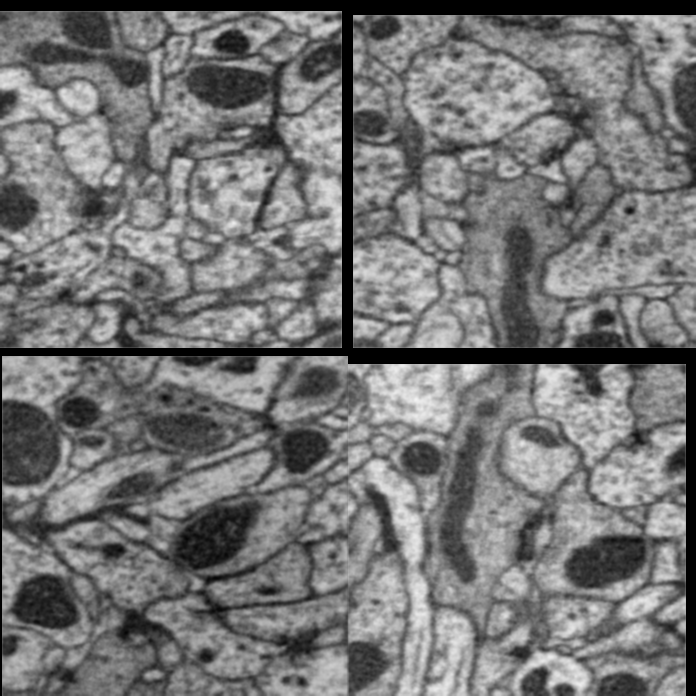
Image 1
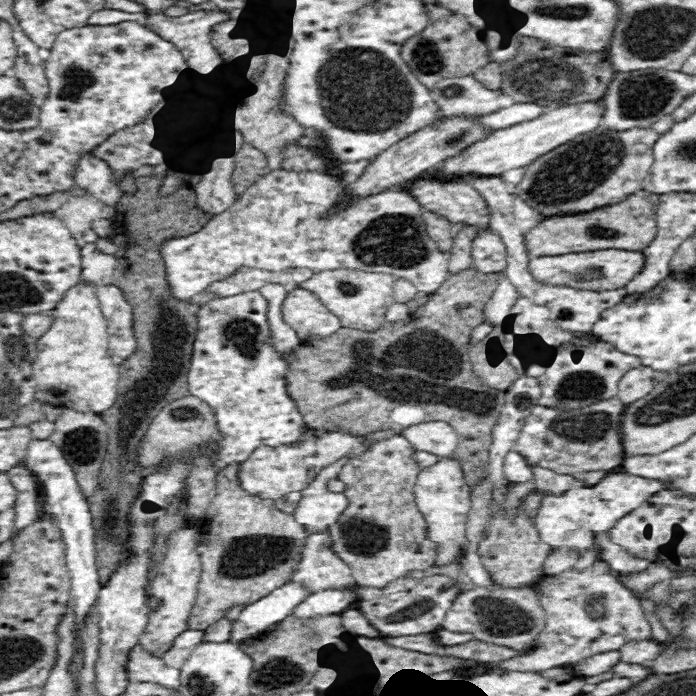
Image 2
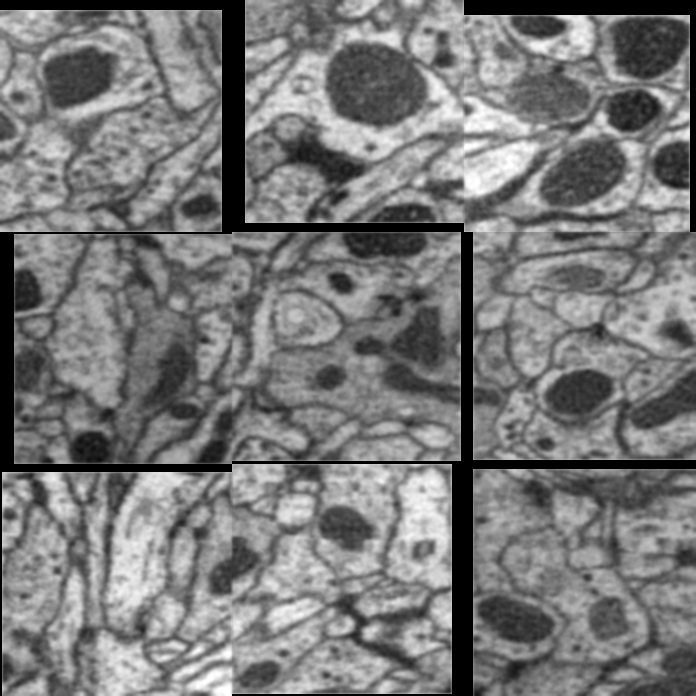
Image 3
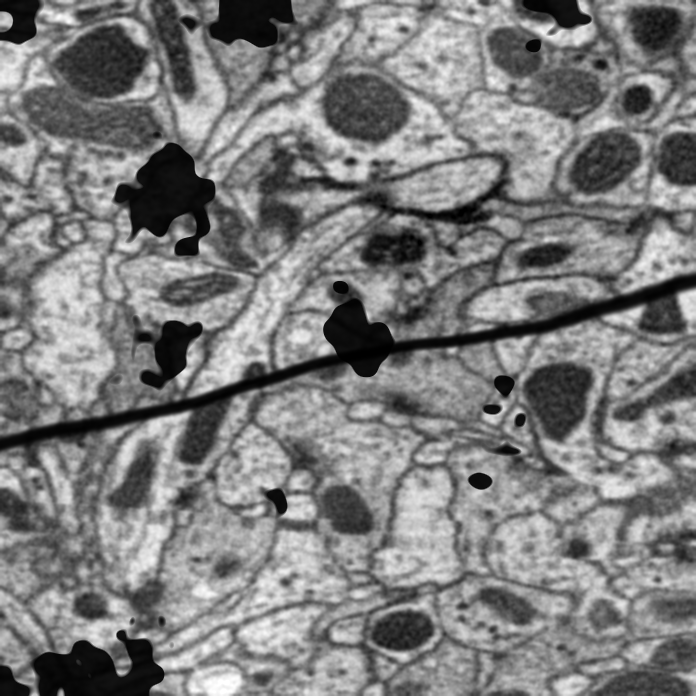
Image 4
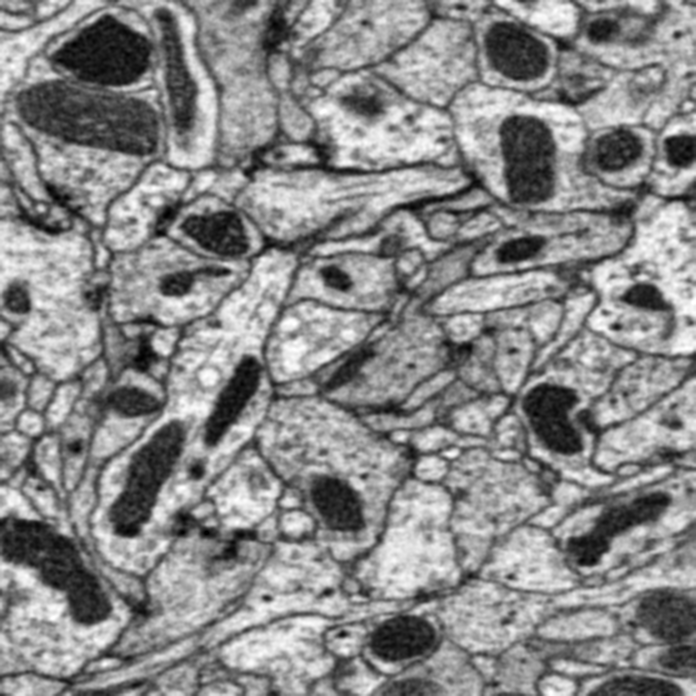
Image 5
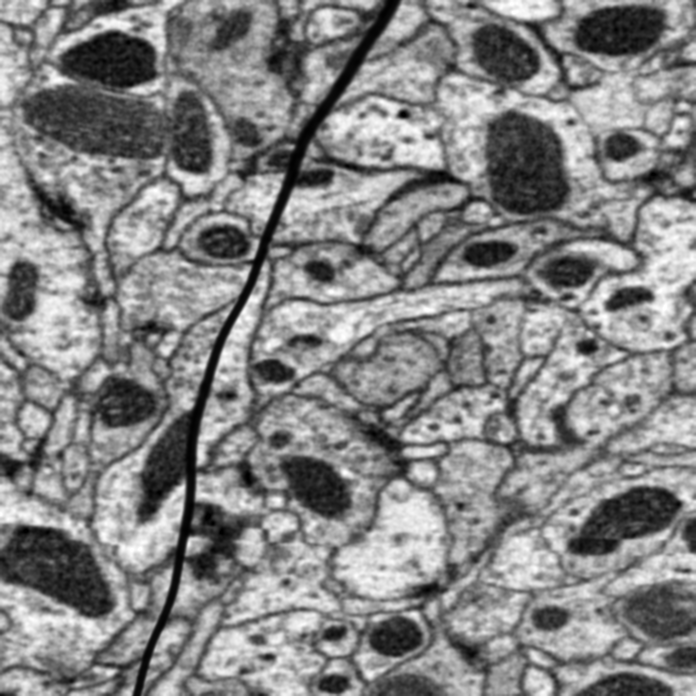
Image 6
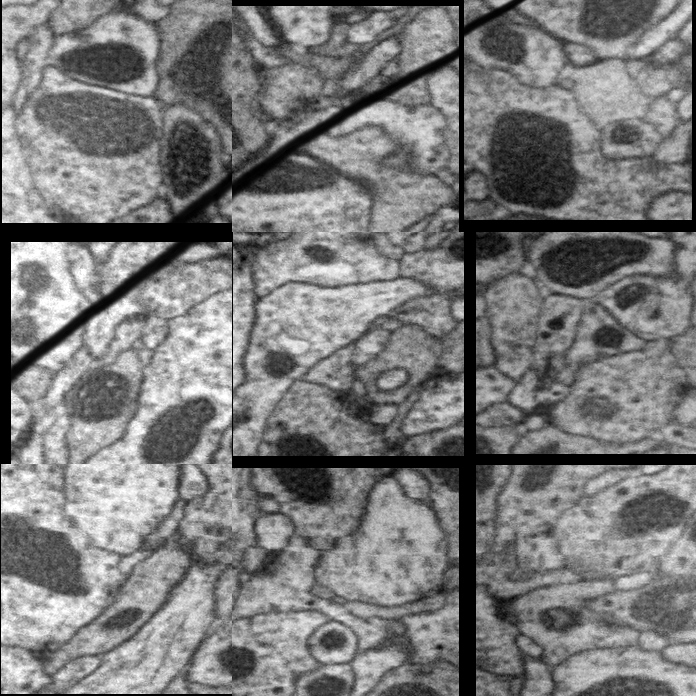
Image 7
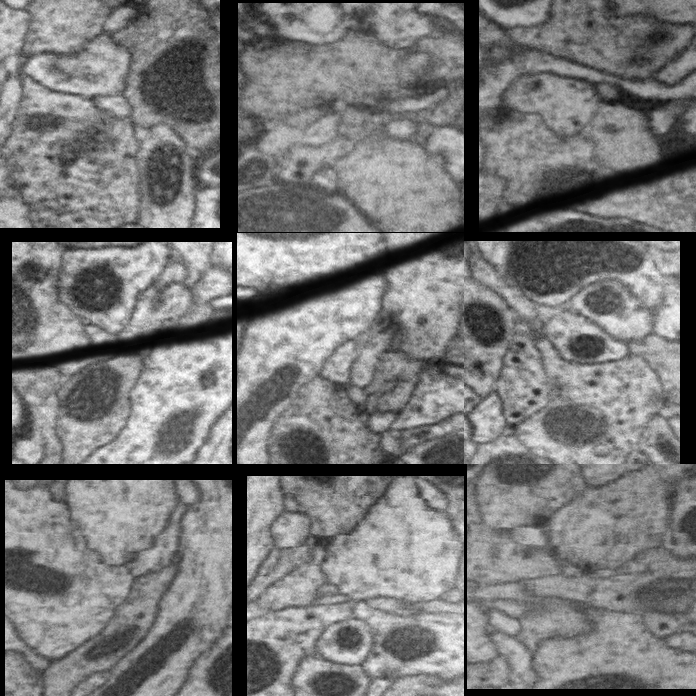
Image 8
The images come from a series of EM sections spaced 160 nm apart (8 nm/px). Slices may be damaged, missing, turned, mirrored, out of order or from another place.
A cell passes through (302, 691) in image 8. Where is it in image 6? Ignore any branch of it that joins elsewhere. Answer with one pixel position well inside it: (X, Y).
(339, 683)

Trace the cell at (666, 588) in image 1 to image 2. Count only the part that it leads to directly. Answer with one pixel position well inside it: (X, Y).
(257, 618)

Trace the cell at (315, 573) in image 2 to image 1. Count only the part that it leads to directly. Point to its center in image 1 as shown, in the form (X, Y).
(666, 568)

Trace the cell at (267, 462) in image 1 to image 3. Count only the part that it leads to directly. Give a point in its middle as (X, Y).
(475, 178)

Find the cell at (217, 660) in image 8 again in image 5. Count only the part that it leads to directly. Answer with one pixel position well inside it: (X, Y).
(293, 652)

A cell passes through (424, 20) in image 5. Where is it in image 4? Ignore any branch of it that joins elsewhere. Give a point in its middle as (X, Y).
(382, 29)

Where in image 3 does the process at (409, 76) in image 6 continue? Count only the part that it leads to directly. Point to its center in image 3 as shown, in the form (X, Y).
(454, 38)

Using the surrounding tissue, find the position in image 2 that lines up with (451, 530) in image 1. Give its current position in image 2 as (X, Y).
(114, 515)

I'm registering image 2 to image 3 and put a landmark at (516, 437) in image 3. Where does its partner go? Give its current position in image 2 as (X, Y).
(508, 441)

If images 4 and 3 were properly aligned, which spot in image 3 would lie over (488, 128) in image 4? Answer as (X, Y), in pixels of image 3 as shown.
(479, 134)

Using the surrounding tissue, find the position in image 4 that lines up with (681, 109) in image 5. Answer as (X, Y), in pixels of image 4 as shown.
(682, 114)

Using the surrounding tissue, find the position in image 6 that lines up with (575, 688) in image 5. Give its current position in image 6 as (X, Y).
(573, 687)

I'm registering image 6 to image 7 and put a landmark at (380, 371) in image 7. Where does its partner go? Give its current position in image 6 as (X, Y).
(378, 384)

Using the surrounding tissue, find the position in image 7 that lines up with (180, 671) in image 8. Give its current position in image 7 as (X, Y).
(175, 659)

